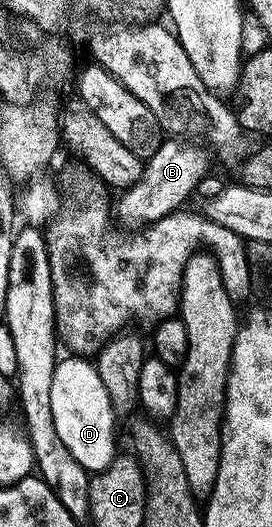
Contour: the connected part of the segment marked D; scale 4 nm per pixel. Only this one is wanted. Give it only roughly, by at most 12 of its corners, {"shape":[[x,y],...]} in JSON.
{"shape":[[57,362],[55,431],[94,475],[118,453],[116,411],[95,364]]}

